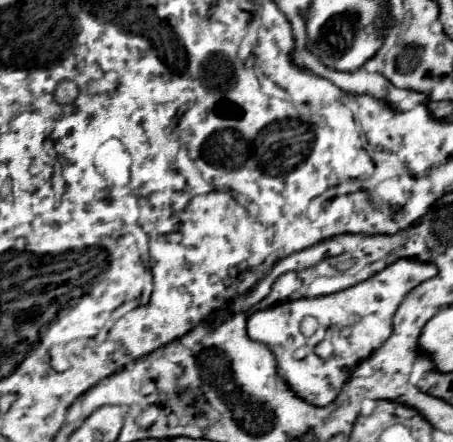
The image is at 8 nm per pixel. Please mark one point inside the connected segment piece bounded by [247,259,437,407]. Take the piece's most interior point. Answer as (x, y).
(356, 321)

